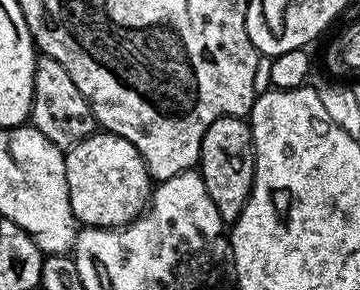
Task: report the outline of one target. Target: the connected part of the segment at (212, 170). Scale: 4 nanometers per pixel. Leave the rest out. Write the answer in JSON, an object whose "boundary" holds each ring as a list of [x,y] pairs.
{"boundary":[[[225,115],[212,121],[208,133],[204,133],[198,167],[204,189],[208,189],[212,205],[216,205],[216,213],[220,213],[223,224],[233,224],[248,201],[254,180],[254,142],[249,122],[240,115]]]}

